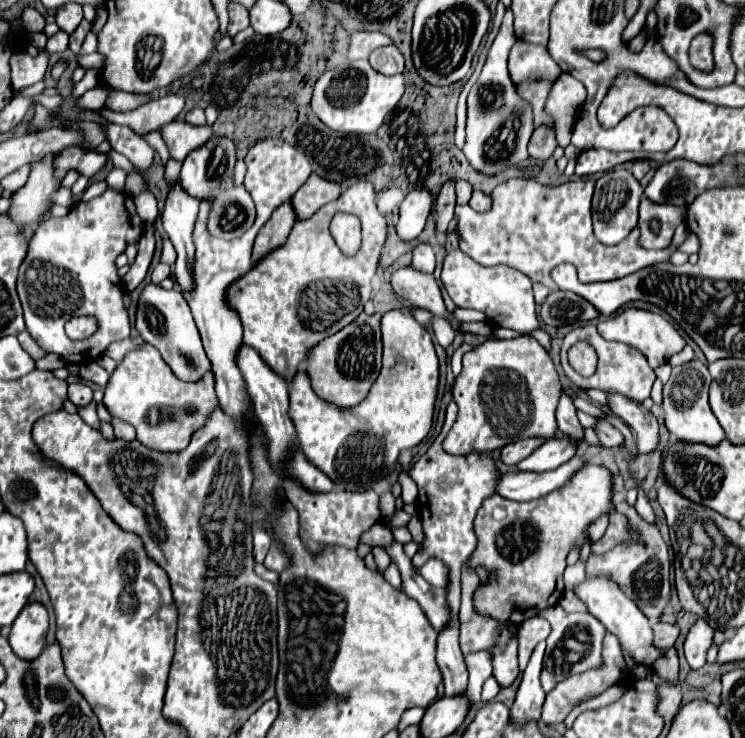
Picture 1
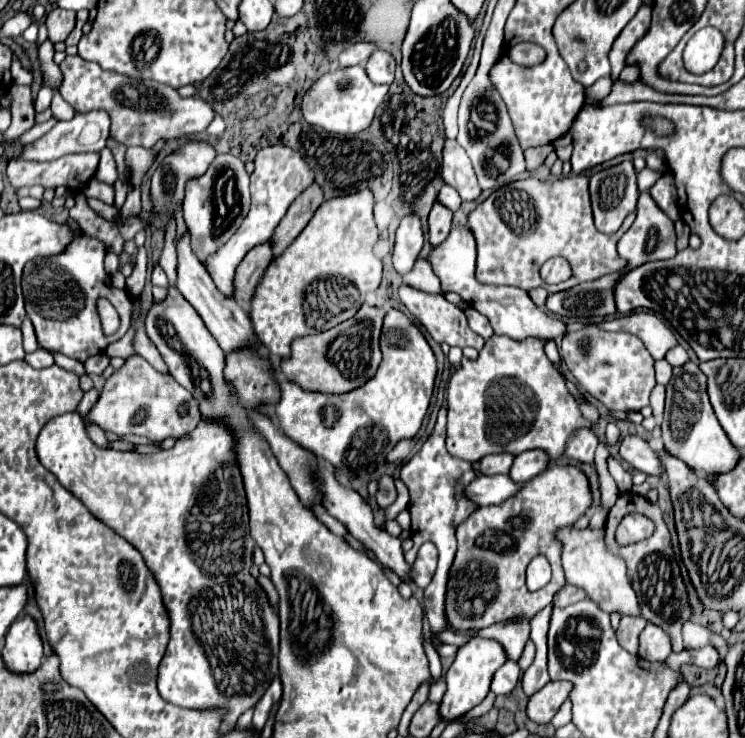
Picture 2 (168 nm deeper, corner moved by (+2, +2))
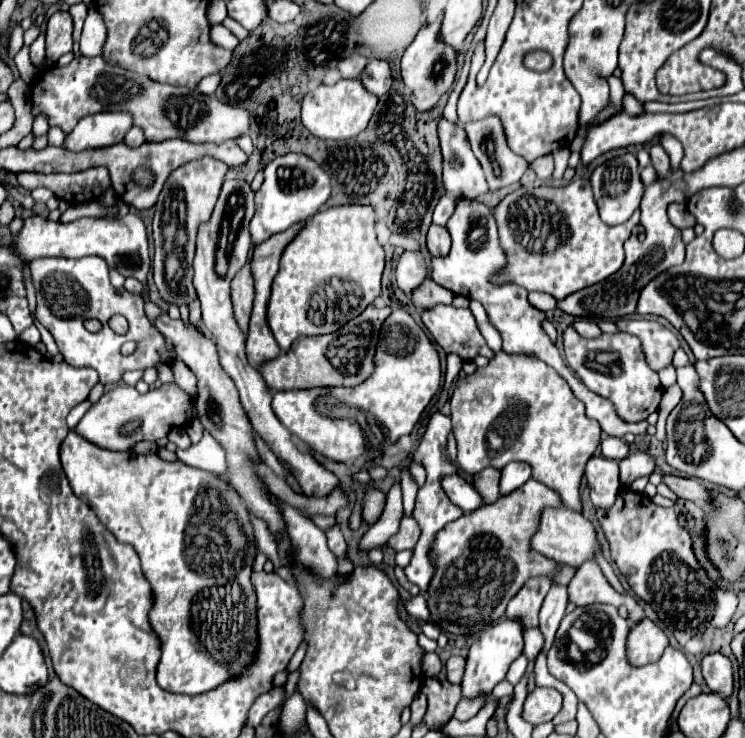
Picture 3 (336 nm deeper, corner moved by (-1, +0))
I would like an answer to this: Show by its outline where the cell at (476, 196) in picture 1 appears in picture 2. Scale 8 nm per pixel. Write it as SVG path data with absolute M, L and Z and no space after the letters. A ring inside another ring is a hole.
M446 140L444 144L444 166L442 166L442 178L446 184L458 190L460 198L470 202L480 196L480 186L476 180L476 174L472 170L470 158L466 152L458 146L456 140Z

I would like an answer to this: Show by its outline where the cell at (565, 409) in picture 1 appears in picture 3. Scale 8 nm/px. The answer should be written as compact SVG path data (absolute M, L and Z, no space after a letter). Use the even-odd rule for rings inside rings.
M593 456L587 462L585 476L589 482L591 500L595 506L611 506L619 492L619 460Z

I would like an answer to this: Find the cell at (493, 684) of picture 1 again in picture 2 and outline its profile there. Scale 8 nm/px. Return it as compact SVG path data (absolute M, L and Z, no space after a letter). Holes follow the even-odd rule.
M506 662L500 670L496 670L494 678L492 678L492 686L490 690L494 694L508 694L516 682L518 682L518 676L520 676L520 668L516 662Z

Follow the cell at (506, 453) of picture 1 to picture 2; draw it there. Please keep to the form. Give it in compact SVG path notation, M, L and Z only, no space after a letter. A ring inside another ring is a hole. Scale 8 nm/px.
M488 454L480 460L480 472L482 474L508 474L514 462L514 454Z

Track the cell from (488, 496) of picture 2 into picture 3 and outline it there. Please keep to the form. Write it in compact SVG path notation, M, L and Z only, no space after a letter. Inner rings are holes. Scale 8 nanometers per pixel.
M459 474L443 476L441 484L443 484L445 494L447 494L447 496L453 500L453 504L457 504L463 512L473 512L473 510L477 510L477 508L483 504L483 500L481 500L481 496L477 494L477 490L475 490L465 478L461 478Z

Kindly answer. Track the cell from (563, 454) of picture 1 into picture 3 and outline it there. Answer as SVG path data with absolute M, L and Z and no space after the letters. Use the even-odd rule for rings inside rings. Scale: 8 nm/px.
M511 462L501 470L501 482L499 482L499 492L509 494L517 490L521 484L525 484L531 478L531 468L523 462Z

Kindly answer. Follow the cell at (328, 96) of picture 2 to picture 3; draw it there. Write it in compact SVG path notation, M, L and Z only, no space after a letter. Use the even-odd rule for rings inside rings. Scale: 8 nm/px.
M339 80L333 86L317 86L315 90L307 92L303 98L301 120L305 128L323 140L347 140L361 134L367 128L369 118L377 108L377 96L367 92L361 80Z

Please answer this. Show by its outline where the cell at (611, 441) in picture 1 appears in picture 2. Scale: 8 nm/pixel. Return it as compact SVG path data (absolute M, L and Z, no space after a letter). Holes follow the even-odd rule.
M628 434L620 440L618 450L620 450L620 458L624 462L628 462L632 468L636 468L636 470L640 470L652 478L658 478L662 474L660 460L644 438Z

